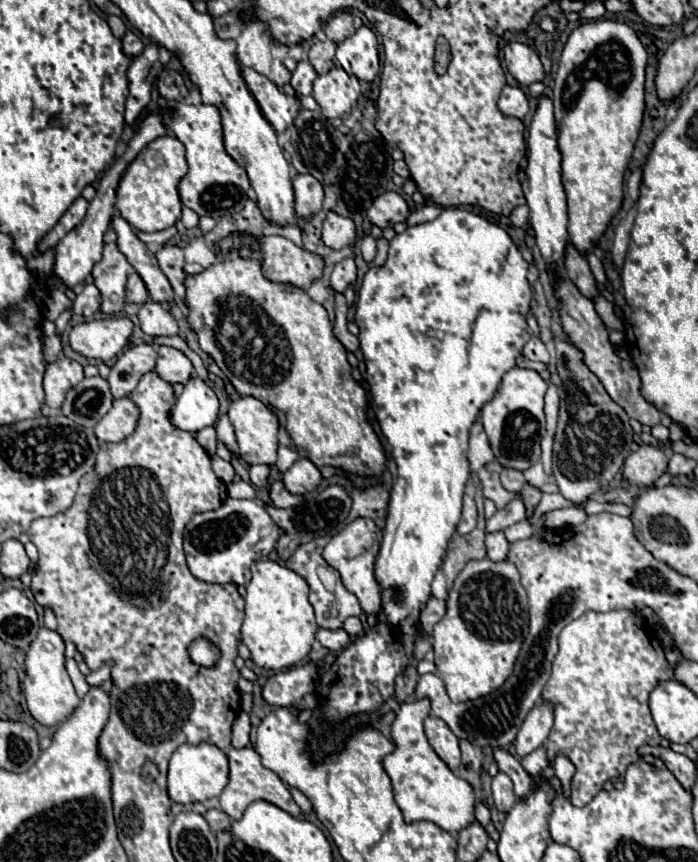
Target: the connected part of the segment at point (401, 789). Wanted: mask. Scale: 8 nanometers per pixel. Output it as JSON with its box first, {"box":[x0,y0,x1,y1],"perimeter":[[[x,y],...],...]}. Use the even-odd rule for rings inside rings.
{"box":[382,701,474,835],"perimeter":[[[428,701],[404,703],[400,707],[390,729],[394,751],[382,759],[382,767],[392,781],[394,799],[406,823],[432,821],[450,835],[456,835],[474,817],[474,791],[464,779],[456,777],[428,745],[422,727],[428,713],[430,713]]]}

